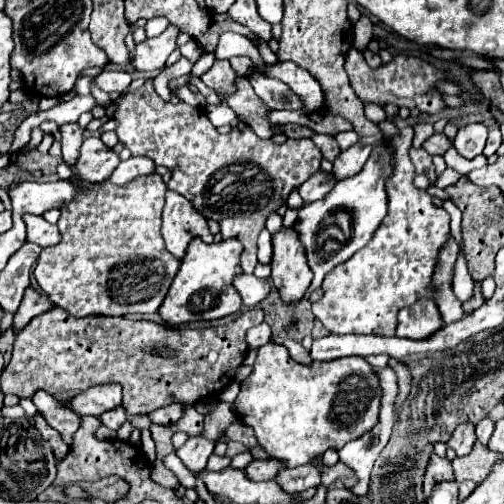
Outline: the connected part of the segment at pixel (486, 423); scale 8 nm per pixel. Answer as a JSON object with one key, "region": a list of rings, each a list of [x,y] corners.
{"region":[[[485,417],[477,424],[477,440],[479,440],[483,446],[487,446],[487,442],[489,442],[489,438],[491,438],[493,433],[494,425],[495,422],[489,417]]]}

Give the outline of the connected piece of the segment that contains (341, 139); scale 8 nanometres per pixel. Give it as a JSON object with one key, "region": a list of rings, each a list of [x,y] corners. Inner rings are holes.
{"region":[[[339,132],[339,134],[335,134],[335,140],[337,140],[339,148],[341,148],[341,150],[345,150],[345,148],[349,148],[349,146],[357,144],[359,136],[357,136],[355,132]]]}

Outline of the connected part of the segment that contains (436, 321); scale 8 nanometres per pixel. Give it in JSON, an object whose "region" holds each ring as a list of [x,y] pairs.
{"region":[[[421,298],[413,306],[403,308],[399,312],[399,324],[397,324],[397,336],[403,338],[427,338],[427,334],[433,334],[443,326],[441,314],[433,300]]]}

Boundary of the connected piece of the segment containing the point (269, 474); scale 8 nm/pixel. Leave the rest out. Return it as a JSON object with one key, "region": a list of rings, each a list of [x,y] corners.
{"region":[[[267,458],[267,460],[253,460],[245,470],[251,480],[261,482],[261,480],[275,480],[277,474],[285,468],[287,464],[281,462],[279,458]]]}

